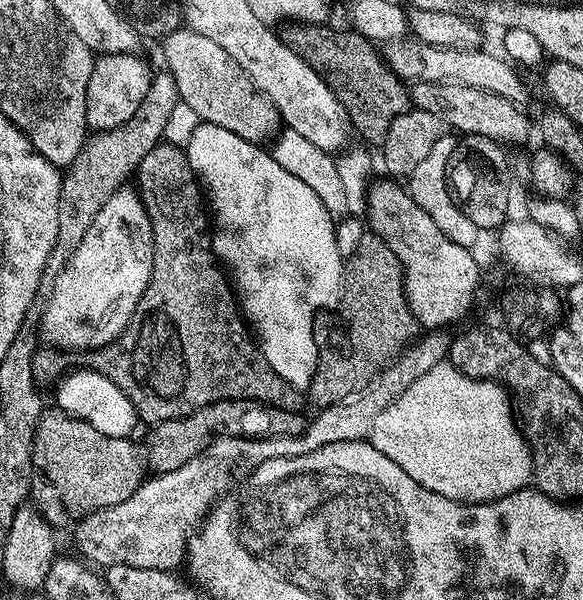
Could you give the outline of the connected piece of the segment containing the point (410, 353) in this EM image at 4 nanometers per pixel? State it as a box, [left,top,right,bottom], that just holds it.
[73,332,451,571]

